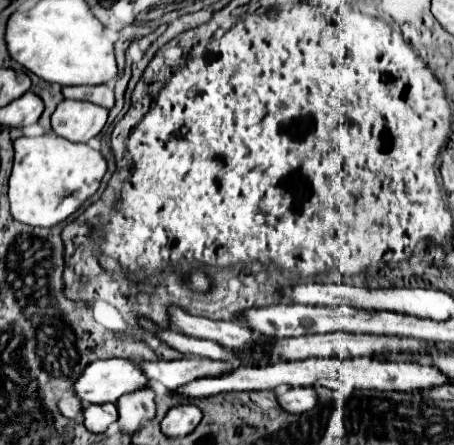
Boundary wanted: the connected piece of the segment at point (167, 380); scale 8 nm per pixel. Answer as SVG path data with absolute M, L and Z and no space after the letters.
M176 359L176 361L156 361L140 363L144 375L152 383L162 383L168 389L182 387L182 383L192 383L200 375L220 375L220 371L232 371L232 363L212 363L212 359Z

